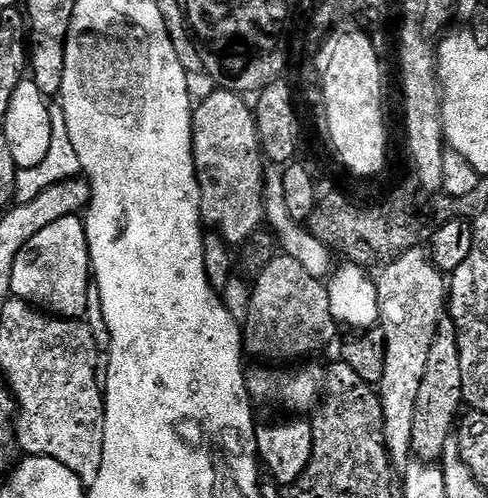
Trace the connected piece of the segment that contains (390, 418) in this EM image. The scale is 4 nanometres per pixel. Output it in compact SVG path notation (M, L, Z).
M414 246L404 252L395 261L389 262L375 280L377 287L377 303L379 328L384 331L386 354L384 355L384 375L378 384L378 398L382 404L384 415L384 443L390 456L390 463L395 470L405 470L412 460L412 422L416 416L416 395L420 392L420 382L424 380L424 367L428 364L428 347L432 347L432 339L436 327L444 316L448 301L448 287L445 276L438 271L429 252L421 246Z

